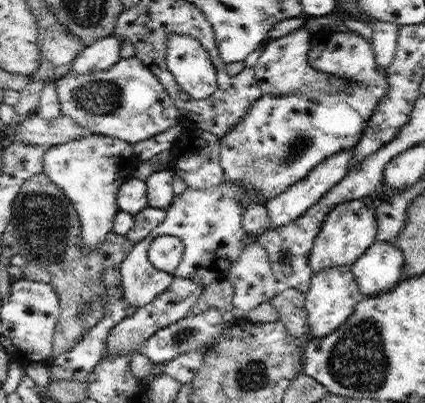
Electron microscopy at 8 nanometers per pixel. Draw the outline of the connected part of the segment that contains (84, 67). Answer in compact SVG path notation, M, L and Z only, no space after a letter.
M115 35L101 37L91 45L85 45L80 55L73 61L71 74L77 76L113 67L122 59L120 49L121 41Z

